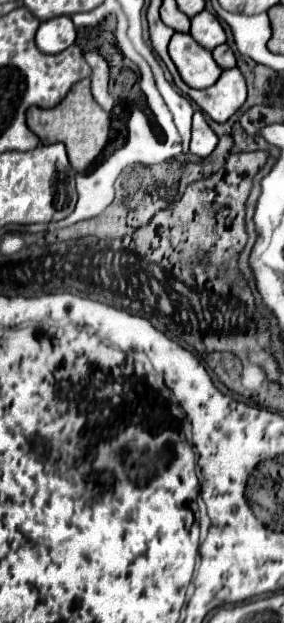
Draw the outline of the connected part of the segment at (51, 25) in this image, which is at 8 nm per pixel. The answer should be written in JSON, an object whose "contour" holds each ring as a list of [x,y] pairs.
{"contour":[[[56,16],[40,24],[36,32],[36,46],[44,54],[58,54],[76,40],[76,26],[70,16]]]}

